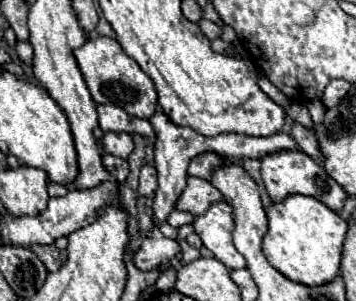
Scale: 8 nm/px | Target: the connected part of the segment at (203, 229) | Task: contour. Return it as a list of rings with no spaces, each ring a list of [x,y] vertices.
[[[227,202],[211,204],[211,208],[197,216],[193,222],[195,232],[203,240],[203,244],[221,260],[229,270],[245,268],[245,258],[233,246],[233,208]]]

